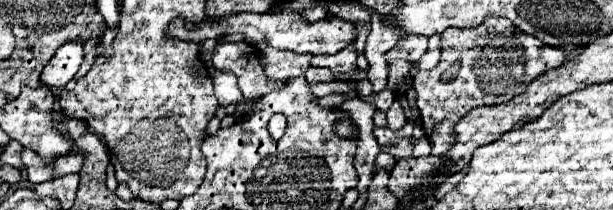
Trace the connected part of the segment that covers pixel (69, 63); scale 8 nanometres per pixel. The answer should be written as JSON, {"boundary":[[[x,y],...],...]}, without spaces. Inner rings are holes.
{"boundary":[[[80,40],[66,42],[58,52],[52,56],[52,60],[46,64],[42,72],[42,82],[52,88],[64,88],[68,80],[74,78],[82,64],[82,48],[84,44]]]}

